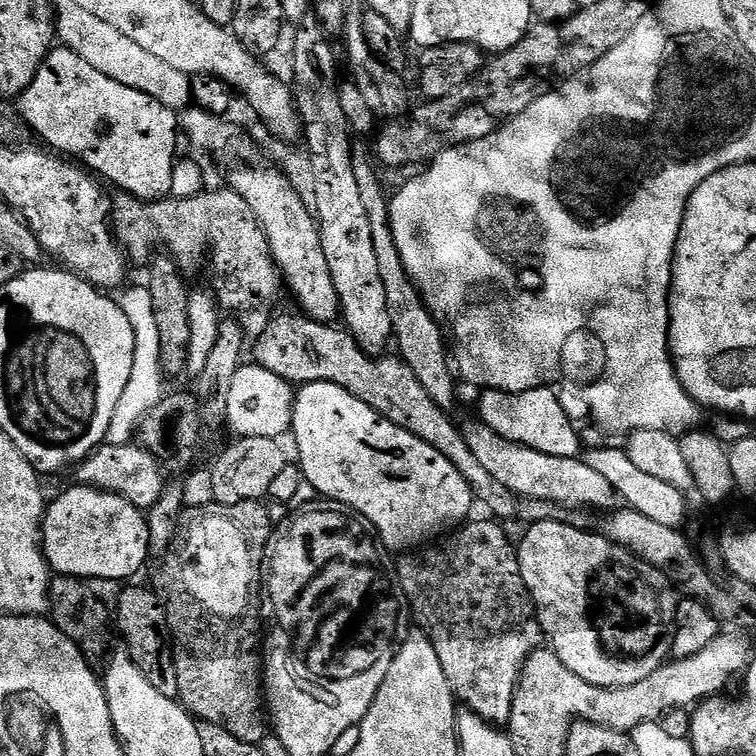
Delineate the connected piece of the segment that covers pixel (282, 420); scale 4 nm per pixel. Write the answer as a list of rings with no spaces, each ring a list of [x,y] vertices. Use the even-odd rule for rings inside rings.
[[[248,362],[237,370],[230,391],[230,402],[227,416],[227,427],[232,427],[237,437],[270,438],[283,437],[292,426],[292,405],[294,388],[287,380],[278,378],[278,374],[270,374],[270,370],[261,368],[255,362]]]

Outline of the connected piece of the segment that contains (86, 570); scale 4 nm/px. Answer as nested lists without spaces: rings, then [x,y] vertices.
[[[72,486],[56,501],[47,505],[42,525],[42,551],[53,573],[74,576],[85,582],[96,580],[128,580],[144,568],[151,549],[151,536],[147,515],[134,507],[126,498],[98,488]]]

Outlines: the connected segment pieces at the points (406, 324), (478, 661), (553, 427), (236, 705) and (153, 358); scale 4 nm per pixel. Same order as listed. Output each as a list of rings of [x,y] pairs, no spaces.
[[[354,146],[351,150],[354,176],[357,179],[358,190],[361,191],[361,201],[369,215],[370,230],[374,241],[374,254],[378,256],[378,274],[381,275],[382,286],[386,289],[386,306],[389,307],[390,322],[394,342],[398,354],[407,362],[418,380],[425,387],[430,398],[443,412],[451,413],[456,404],[456,376],[450,359],[450,352],[446,350],[446,342],[439,328],[439,321],[425,304],[419,288],[411,280],[405,269],[405,264],[398,254],[397,244],[394,242],[392,223],[389,222],[389,197],[385,194],[382,182],[374,168],[374,156],[371,151],[360,152]]]
[[[473,519],[445,535],[439,542],[401,555],[396,565],[396,577],[400,579],[400,588],[404,591],[410,612],[412,608],[415,627],[428,637],[438,654],[438,662],[442,662],[446,682],[450,682],[450,690],[457,705],[488,724],[504,726],[514,706],[514,694],[522,666],[526,666],[526,658],[530,658],[530,654],[541,647],[542,633],[540,620],[536,617],[536,606],[522,578],[517,545],[514,540],[512,544],[503,523],[487,519]]]
[[[544,385],[525,392],[503,392],[497,388],[486,388],[479,394],[480,423],[502,434],[506,442],[526,446],[530,450],[538,450],[538,454],[550,454],[554,458],[577,458],[581,455],[577,425],[568,415],[564,401],[560,399],[555,387]]]
[[[243,500],[234,504],[222,504],[219,502],[208,505],[207,508],[186,508],[183,509],[179,518],[179,531],[175,540],[169,545],[167,551],[163,553],[164,561],[160,564],[160,573],[156,576],[154,591],[160,598],[160,603],[164,605],[164,613],[168,619],[168,631],[171,643],[174,645],[174,655],[176,658],[176,673],[178,674],[178,697],[179,703],[197,721],[205,720],[214,726],[222,726],[234,738],[238,738],[247,744],[259,745],[264,737],[269,735],[270,720],[266,715],[266,693],[264,690],[264,664],[262,663],[262,648],[260,652],[260,608],[256,605],[256,595],[262,592],[262,573],[266,562],[268,544],[272,539],[274,523],[272,516],[264,509],[263,503],[254,500]]]
[[[147,286],[140,288],[125,287],[119,293],[120,309],[130,318],[130,326],[134,326],[134,370],[130,372],[130,382],[122,394],[122,402],[114,412],[114,422],[110,424],[106,443],[117,448],[123,444],[133,443],[140,424],[152,408],[162,399],[165,369],[160,366],[160,343],[158,342],[158,325],[154,318],[154,302],[150,302],[150,290]]]

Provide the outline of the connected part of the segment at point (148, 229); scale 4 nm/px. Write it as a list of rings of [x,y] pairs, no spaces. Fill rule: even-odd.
[[[231,186],[221,192],[205,190],[189,200],[165,198],[145,202],[127,194],[114,200],[114,232],[120,247],[136,260],[153,259],[157,250],[166,250],[181,269],[196,264],[196,255],[204,247],[212,248],[211,291],[221,309],[232,312],[252,312],[264,308],[282,292],[280,268],[274,262],[270,242],[246,198]]]

